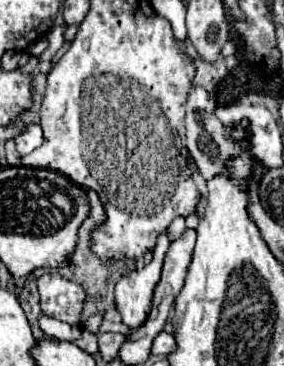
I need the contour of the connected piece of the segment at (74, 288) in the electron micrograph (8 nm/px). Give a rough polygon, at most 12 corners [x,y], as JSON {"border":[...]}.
{"border":[[60,273],[36,281],[42,313],[82,327],[86,289]]}

